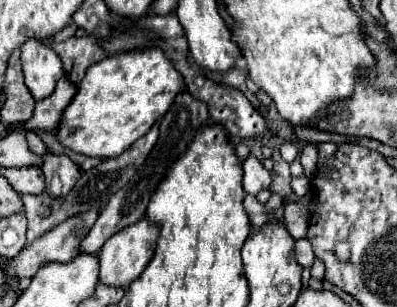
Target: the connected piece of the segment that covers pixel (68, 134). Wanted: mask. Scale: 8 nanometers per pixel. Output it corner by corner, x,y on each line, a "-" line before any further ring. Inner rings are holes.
161,49
117,53
87,69
77,93
63,111
55,131
57,141
87,157
119,157
131,143
143,137
149,127
171,107
175,95
183,89
183,77

